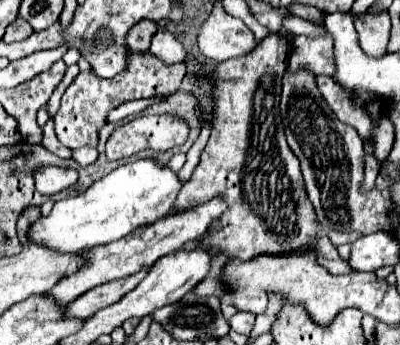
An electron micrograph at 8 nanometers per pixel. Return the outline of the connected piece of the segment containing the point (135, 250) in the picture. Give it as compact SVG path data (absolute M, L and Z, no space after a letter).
M212 199L212 203L194 207L192 211L184 211L180 215L168 215L164 219L158 219L156 223L150 223L148 227L138 227L136 231L132 231L124 239L118 239L116 243L108 243L104 247L92 247L82 253L84 265L78 271L64 275L50 291L46 291L46 295L54 297L56 305L64 305L96 285L134 275L140 269L150 269L160 257L170 255L182 249L186 243L192 243L200 235L204 235L208 223L212 223L212 219L218 219L220 213L224 213L224 203L220 203L220 199Z

